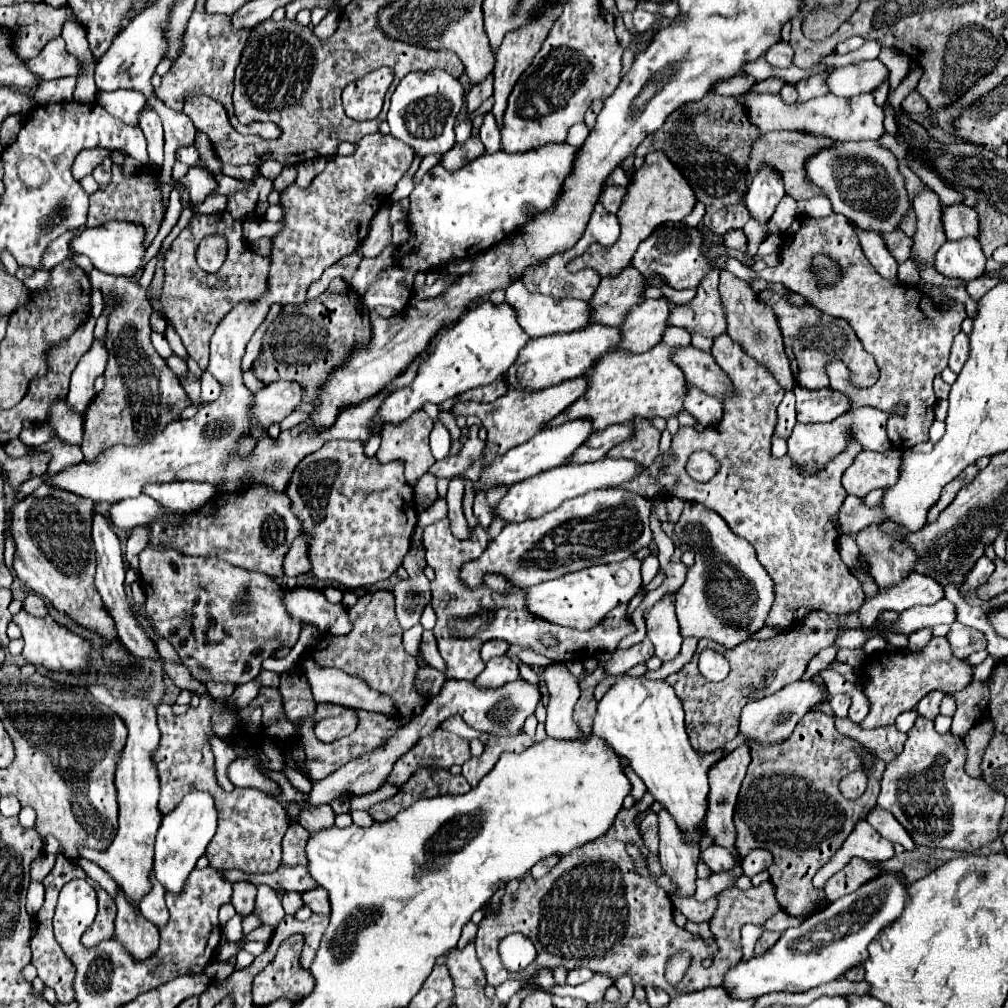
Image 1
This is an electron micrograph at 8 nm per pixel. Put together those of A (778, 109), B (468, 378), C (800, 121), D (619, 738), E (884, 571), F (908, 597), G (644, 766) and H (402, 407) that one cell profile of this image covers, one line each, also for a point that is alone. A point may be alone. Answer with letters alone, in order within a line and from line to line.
A C
B H
D G
E
F

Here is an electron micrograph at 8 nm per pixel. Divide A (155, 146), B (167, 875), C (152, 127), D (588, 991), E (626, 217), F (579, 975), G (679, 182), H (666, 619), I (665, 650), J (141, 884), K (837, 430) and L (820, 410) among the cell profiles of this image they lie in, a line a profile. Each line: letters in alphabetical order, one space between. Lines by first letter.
A C
B
D
E G
F
H I
J
K
L

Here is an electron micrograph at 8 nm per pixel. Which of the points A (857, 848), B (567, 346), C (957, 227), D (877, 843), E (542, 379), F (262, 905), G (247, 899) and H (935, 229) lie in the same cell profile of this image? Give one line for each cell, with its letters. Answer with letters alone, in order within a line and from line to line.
A D
B E
C
F
G
H

